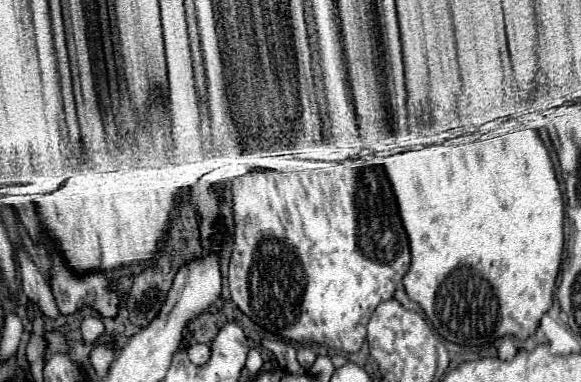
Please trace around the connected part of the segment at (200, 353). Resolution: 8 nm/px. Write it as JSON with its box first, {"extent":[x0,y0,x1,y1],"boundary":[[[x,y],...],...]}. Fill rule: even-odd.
{"extent":[187,344,209,366],"boundary":[[[195,344],[191,346],[187,352],[189,352],[189,360],[197,366],[205,366],[205,362],[209,362],[209,346],[207,344]]]}

